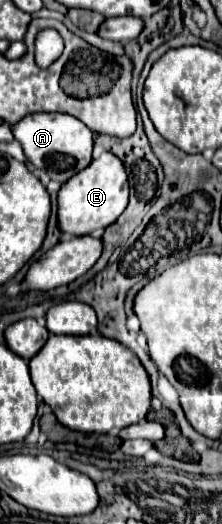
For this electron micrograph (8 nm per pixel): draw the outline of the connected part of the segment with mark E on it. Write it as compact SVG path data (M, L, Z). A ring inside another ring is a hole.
M102 152L88 168L72 176L58 192L58 228L72 236L88 236L118 220L128 204L128 174L124 164L110 152Z

